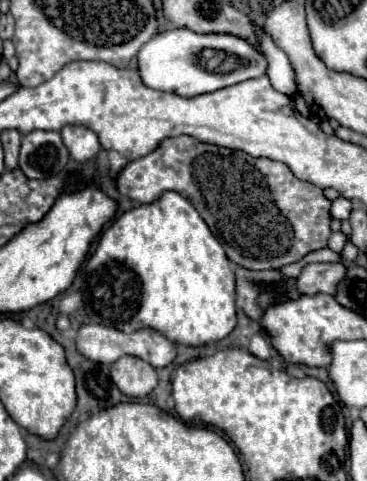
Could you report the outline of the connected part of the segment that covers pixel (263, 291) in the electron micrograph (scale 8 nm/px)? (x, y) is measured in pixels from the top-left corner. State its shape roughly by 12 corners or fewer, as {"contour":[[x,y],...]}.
{"contour":[[278,270],[236,272],[236,306],[260,320],[272,304],[300,296]]}

